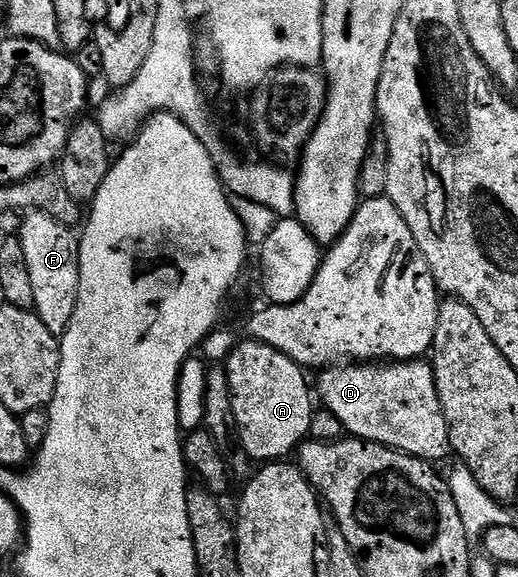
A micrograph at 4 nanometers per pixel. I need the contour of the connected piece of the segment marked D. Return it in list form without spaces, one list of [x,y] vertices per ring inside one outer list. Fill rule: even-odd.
[[[419,358],[416,360],[408,360],[405,362],[362,362],[357,366],[350,366],[354,368],[338,368],[342,366],[330,366],[321,373],[322,376],[316,380],[316,392],[322,395],[321,407],[327,412],[336,414],[336,418],[340,418],[343,429],[355,440],[367,440],[373,444],[383,444],[386,448],[395,448],[398,452],[403,452],[409,456],[415,456],[421,460],[429,460],[431,462],[439,462],[446,455],[451,455],[452,449],[450,447],[450,431],[446,425],[446,419],[442,413],[440,406],[440,394],[436,390],[436,378],[434,377],[434,369],[429,363],[425,364],[425,359]]]

